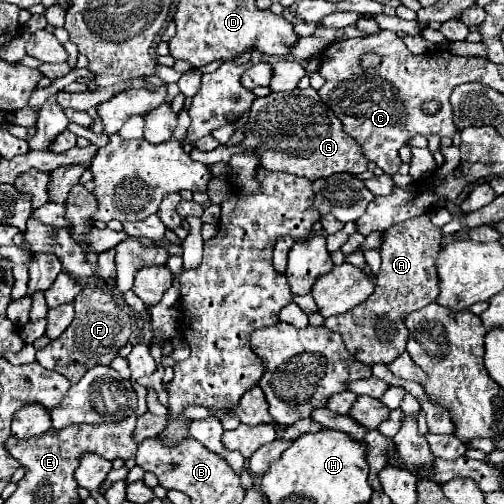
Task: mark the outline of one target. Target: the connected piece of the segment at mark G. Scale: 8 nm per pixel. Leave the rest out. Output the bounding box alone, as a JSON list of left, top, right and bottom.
[191,88,369,182]

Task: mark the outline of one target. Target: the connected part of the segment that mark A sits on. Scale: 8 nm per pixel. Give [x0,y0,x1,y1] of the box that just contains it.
[325,212,441,364]

